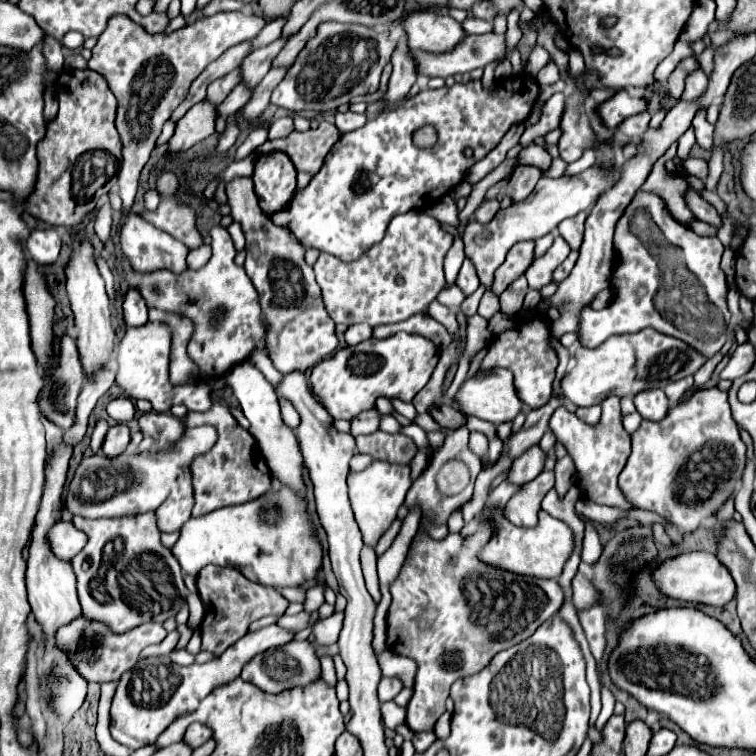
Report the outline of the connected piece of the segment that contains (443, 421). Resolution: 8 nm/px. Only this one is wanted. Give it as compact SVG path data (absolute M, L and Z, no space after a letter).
M446 403L432 407L432 409L430 409L430 415L432 415L432 419L434 419L438 425L448 427L448 429L458 429L460 425L466 423L464 415L462 415L458 409L454 409L454 407L446 405Z

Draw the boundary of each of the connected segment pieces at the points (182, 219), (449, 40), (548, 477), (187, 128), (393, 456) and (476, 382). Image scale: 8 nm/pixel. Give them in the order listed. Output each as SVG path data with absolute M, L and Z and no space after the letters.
M164 173L158 179L158 189L162 193L160 205L156 211L144 211L142 217L156 225L158 229L170 233L178 241L182 241L188 249L202 245L202 237L194 225L194 209L178 205L174 193L178 189L178 181L174 173Z
M416 11L410 13L402 23L412 51L428 53L450 53L458 43L464 41L466 31L448 13Z
M542 471L536 479L524 483L504 507L504 519L516 526L533 527L538 522L538 511L546 493L555 485L554 471Z
M196 103L178 123L168 143L168 153L184 153L214 133L214 105Z
M376 431L374 435L358 435L356 451L368 453L374 459L382 459L388 463L408 465L412 461L412 439L406 435L390 435L384 431Z
M494 369L492 373L480 373L466 379L454 399L464 413L494 425L514 421L514 417L524 411L524 403L518 399L506 369Z

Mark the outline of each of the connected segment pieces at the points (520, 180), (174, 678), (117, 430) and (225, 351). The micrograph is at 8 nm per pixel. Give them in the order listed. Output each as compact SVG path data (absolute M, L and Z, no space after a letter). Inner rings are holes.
M516 165L508 185L536 185L542 177L542 171L534 165Z
M270 625L270 627L260 629L256 633L244 635L240 641L236 641L230 647L230 651L226 651L216 661L202 663L202 665L194 663L190 667L182 667L182 665L174 663L168 655L140 659L134 669L130 669L122 675L122 679L118 683L118 689L116 689L116 695L112 699L110 733L112 733L114 741L126 745L132 751L136 751L144 745L152 745L154 739L178 715L194 711L196 705L200 703L200 699L204 699L204 695L208 695L214 687L222 685L222 683L228 683L230 679L236 679L240 675L242 661L244 661L240 651L246 651L246 661L250 661L254 655L258 655L258 653L262 653L270 647L290 643L294 639L294 635L296 633L286 631L278 625ZM134 679L140 679L140 681L134 681Z
M122 423L120 425L114 425L106 433L106 439L102 443L102 453L106 457L114 459L120 453L124 453L124 449L128 447L128 443L130 443L130 431L128 431L128 427L122 425Z
M216 225L210 231L212 237L212 257L210 261L198 269L198 271L184 271L180 275L172 273L172 271L154 271L150 275L134 275L134 271L130 271L128 261L124 259L124 271L128 277L130 287L138 287L142 297L146 299L148 307L160 307L166 311L178 311L182 315L190 315L190 319L194 319L194 335L190 341L190 357L198 363L200 367L200 379L208 381L212 377L220 377L222 373L226 373L230 367L234 367L234 363L242 363L244 357L256 347L264 347L264 325L262 325L262 315L260 315L260 307L258 307L258 297L256 297L256 289L252 285L252 281L248 279L246 271L242 267L238 267L234 263L234 243L232 237L228 233L226 227ZM224 307L224 319L220 323L220 327L212 329L210 327L210 317L212 311Z

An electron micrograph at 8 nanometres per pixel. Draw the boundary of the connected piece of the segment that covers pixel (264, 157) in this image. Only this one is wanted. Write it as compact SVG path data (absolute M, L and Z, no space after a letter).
M282 151L262 153L254 161L254 191L266 215L280 211L292 199L296 189L296 169Z

